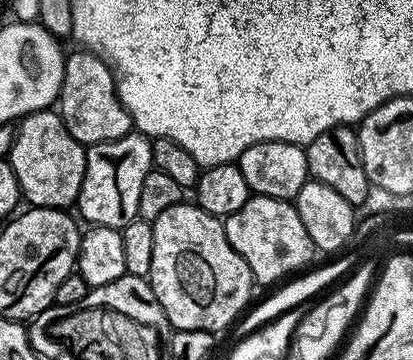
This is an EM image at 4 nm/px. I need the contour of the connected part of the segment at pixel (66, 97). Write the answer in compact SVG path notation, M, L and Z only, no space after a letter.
M87 50L70 52L64 61L63 88L58 108L70 136L85 146L124 137L133 131L130 114L117 96L112 72L101 59Z

